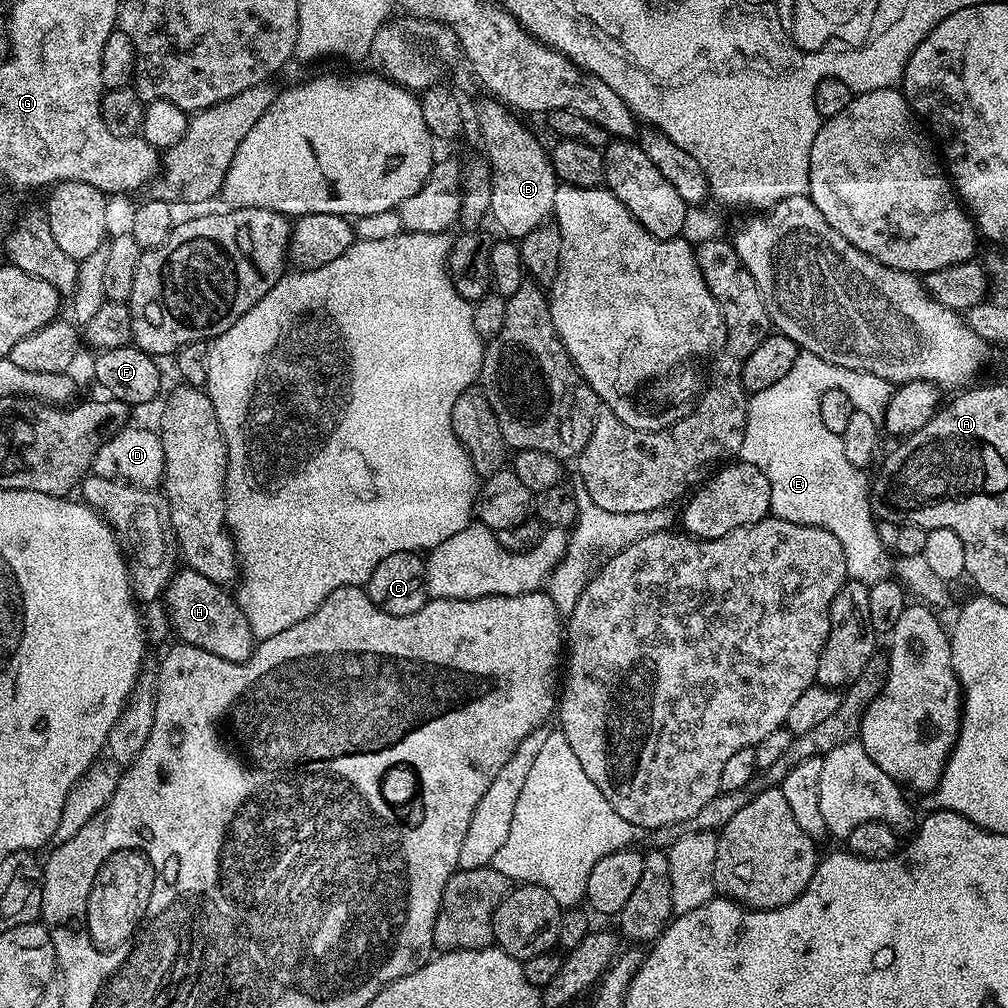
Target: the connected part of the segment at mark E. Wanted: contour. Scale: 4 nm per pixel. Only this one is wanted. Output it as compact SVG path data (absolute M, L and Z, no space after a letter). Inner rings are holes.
M801 351L790 368L790 374L786 374L782 382L774 382L774 386L753 393L749 397L746 430L743 431L742 446L738 456L743 463L756 466L770 482L771 515L786 522L818 526L834 534L834 538L842 542L849 577L871 586L893 575L892 560L888 557L889 549L884 549L884 544L880 541L880 532L876 529L878 521L872 515L869 477L864 477L865 473L848 461L840 436L827 429L822 422L821 400L826 390L842 390L842 394L850 398L855 411L883 418L886 406L890 406L894 385L886 378L878 378L878 374L850 370L846 366L834 366L814 354Z

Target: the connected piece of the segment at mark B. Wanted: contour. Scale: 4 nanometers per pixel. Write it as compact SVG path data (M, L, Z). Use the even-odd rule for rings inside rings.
M495 99L488 101L480 108L478 121L479 139L484 139L484 152L488 167L492 169L492 193L490 194L490 216L496 219L503 235L508 238L519 238L530 234L530 230L540 227L553 215L552 203L558 187L556 171L552 169L552 161L546 148L540 145L540 140L524 124L515 120L517 117L505 105Z

